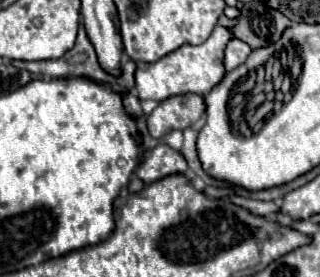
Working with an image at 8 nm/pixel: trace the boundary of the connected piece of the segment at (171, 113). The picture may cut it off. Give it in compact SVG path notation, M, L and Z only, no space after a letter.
M175 95L161 101L153 113L147 117L147 133L155 139L167 135L175 129L187 129L197 123L205 113L205 101L201 95Z

